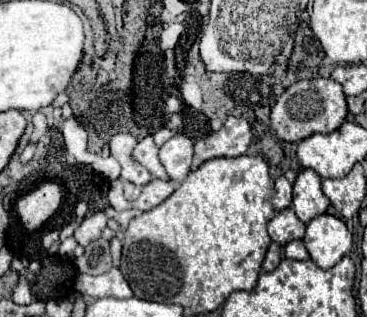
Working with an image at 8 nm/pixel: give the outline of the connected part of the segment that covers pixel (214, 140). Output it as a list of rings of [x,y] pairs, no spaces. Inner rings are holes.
[[[228,116],[228,120],[218,132],[212,132],[196,140],[192,170],[196,170],[202,162],[210,158],[220,158],[220,156],[232,158],[232,156],[246,154],[252,138],[254,134],[252,134],[252,126],[248,124],[248,120]]]

